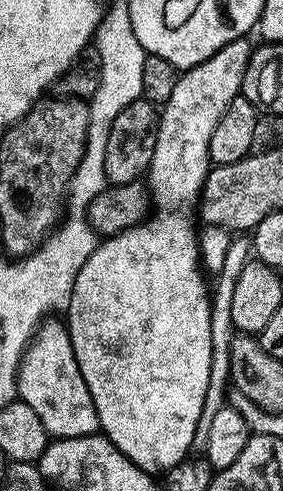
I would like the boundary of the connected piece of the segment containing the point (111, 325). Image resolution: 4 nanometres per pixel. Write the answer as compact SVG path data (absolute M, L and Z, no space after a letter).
M246 38L229 41L229 45L217 49L213 57L180 74L169 101L162 104L159 125L155 129L157 145L153 149L151 168L145 176L153 210L135 227L104 238L95 246L89 261L81 265L77 281L73 281L73 293L65 308L77 369L81 369L85 385L89 385L89 397L93 397L93 409L97 409L99 418L99 431L113 441L129 461L148 473L166 473L184 462L191 442L194 444L199 434L199 418L209 389L211 368L211 296L209 283L199 272L199 239L195 236L196 220L192 211L213 166L209 157L209 137L213 137L217 121L221 121L225 109L229 109L229 101L243 89L245 69L253 50L252 44L247 42Z

